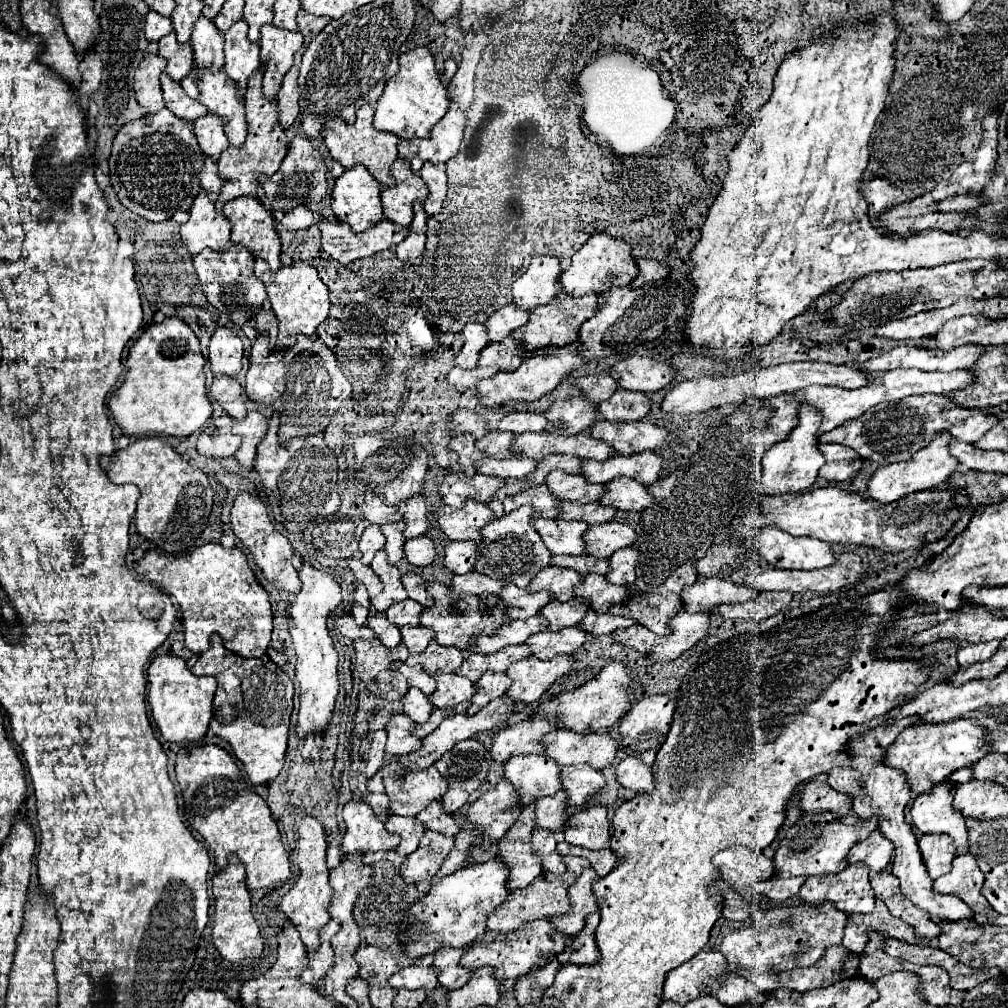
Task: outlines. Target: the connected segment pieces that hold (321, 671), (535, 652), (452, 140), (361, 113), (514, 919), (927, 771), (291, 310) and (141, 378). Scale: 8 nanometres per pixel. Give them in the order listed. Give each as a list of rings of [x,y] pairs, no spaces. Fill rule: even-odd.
[[[303,564],[299,570],[301,590],[291,596],[289,600],[289,614],[291,614],[291,638],[297,652],[297,680],[299,680],[299,720],[297,720],[297,736],[305,740],[309,734],[323,734],[333,718],[333,706],[339,692],[337,682],[337,652],[333,648],[329,630],[327,630],[327,616],[329,612],[341,602],[341,588],[333,580],[331,574],[311,568]]]
[[[569,626],[563,628],[559,632],[539,632],[533,634],[533,638],[529,638],[529,642],[525,642],[531,648],[533,658],[555,658],[557,654],[573,654],[585,640],[587,640],[587,632],[583,632],[579,626]]]
[[[451,104],[443,120],[433,126],[429,138],[413,138],[403,140],[399,144],[399,158],[409,162],[415,174],[421,170],[423,162],[433,162],[435,166],[445,164],[459,152],[463,128],[465,128],[465,112],[461,112],[457,104]]]
[[[363,104],[357,110],[355,124],[345,124],[341,118],[333,118],[331,122],[325,124],[323,134],[325,134],[325,144],[331,156],[337,162],[341,162],[347,170],[353,168],[355,164],[363,164],[381,186],[395,186],[395,178],[391,176],[391,164],[397,160],[399,138],[395,134],[379,132],[373,128],[373,104]]]
[[[567,856],[563,858],[567,872],[561,876],[555,876],[551,872],[541,872],[533,884],[529,886],[529,890],[515,890],[509,894],[509,898],[497,906],[497,910],[489,916],[487,920],[487,928],[489,930],[499,930],[499,932],[513,932],[517,928],[521,928],[525,922],[537,920],[537,918],[551,918],[551,916],[559,916],[569,912],[569,896],[567,896],[567,888],[577,880],[575,870],[579,870],[579,874],[589,866],[587,858],[575,858],[575,856]]]
[[[953,720],[947,724],[921,722],[905,728],[897,736],[897,740],[885,752],[885,766],[903,770],[909,778],[913,796],[919,796],[921,792],[927,792],[929,786],[933,786],[935,782],[943,782],[945,778],[949,778],[951,772],[963,766],[971,766],[987,752],[991,752],[991,748],[983,742],[983,732],[979,730],[975,720]]]
[[[261,258],[255,260],[255,274],[257,278],[265,284],[267,294],[269,294],[269,302],[271,302],[271,310],[275,312],[277,320],[279,320],[279,336],[275,342],[275,348],[291,348],[297,342],[299,334],[305,336],[313,336],[317,326],[327,318],[329,314],[329,290],[327,286],[321,282],[321,278],[317,276],[315,268],[311,270],[311,266],[307,262],[295,262],[293,266],[283,266],[277,272],[271,272],[267,268],[267,262],[263,262]]]
[[[177,316],[151,324],[131,346],[127,376],[109,400],[109,410],[127,436],[191,436],[213,412],[205,392],[205,360],[195,332]]]

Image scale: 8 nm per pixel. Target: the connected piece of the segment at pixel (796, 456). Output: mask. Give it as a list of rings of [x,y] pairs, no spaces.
[[[813,406],[799,408],[799,426],[791,432],[785,442],[775,444],[763,458],[763,474],[759,484],[755,484],[753,496],[781,496],[781,494],[797,494],[811,488],[817,478],[819,468],[825,458],[817,448],[817,428],[821,426],[821,412]]]

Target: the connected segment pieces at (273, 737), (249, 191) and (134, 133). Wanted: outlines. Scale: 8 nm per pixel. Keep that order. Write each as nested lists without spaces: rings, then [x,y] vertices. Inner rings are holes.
[[[213,634],[209,650],[199,654],[191,672],[197,676],[213,676],[217,680],[209,728],[231,744],[255,786],[271,782],[281,772],[287,750],[289,718],[293,712],[293,682],[289,676],[267,656],[241,658],[229,652],[217,634]]]
[[[263,68],[257,70],[255,74],[251,74],[247,94],[245,94],[245,112],[247,112],[247,124],[249,124],[247,140],[241,148],[229,146],[221,154],[221,160],[217,164],[219,178],[223,180],[221,196],[215,204],[217,212],[223,212],[225,202],[231,202],[233,198],[239,198],[239,196],[255,196],[257,198],[259,176],[261,174],[273,176],[279,170],[279,166],[287,154],[287,134],[281,128],[279,118],[277,118],[277,102],[273,104],[261,96],[261,76],[263,76]]]
[[[163,108],[157,114],[149,114],[141,120],[125,124],[113,140],[113,152],[109,158],[111,184],[113,184],[113,192],[107,196],[109,220],[117,222],[119,216],[141,212],[141,218],[161,222],[161,218],[171,218],[173,212],[177,210],[189,210],[193,198],[201,190],[199,186],[201,166],[203,166],[203,154],[199,150],[193,132],[193,124],[173,116],[171,110]],[[151,194],[159,194],[159,198],[151,200]]]

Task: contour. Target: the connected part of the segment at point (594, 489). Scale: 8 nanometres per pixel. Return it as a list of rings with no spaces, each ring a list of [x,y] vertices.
[[[553,470],[551,474],[547,474],[545,484],[549,486],[555,498],[567,502],[581,502],[581,504],[597,502],[597,498],[605,492],[605,484],[591,484],[581,476],[565,474],[561,470]]]

